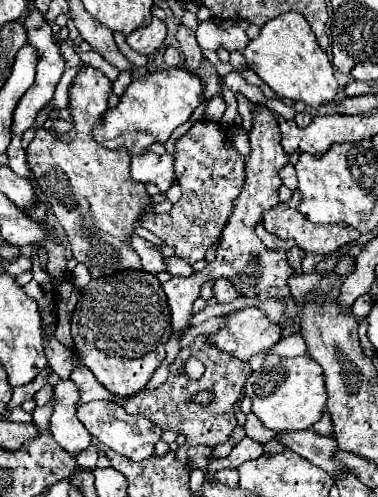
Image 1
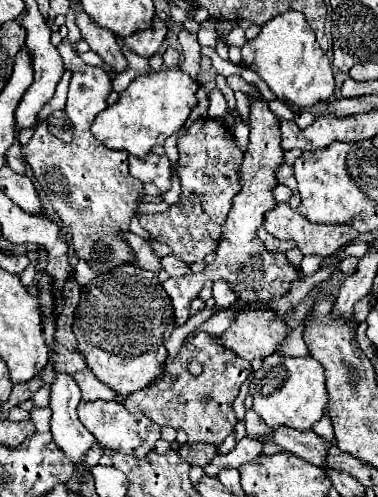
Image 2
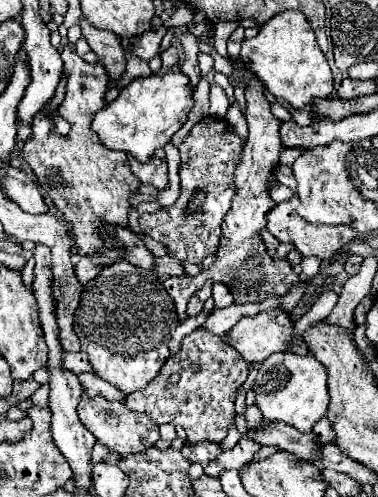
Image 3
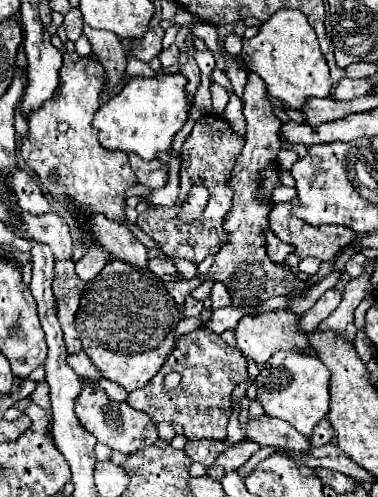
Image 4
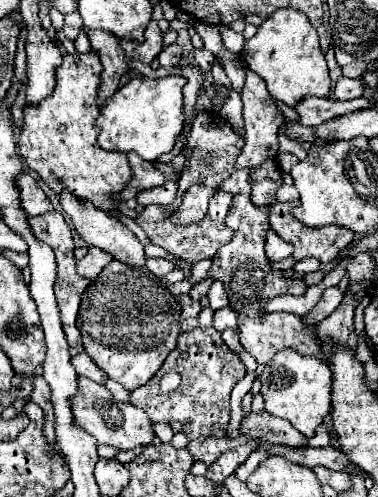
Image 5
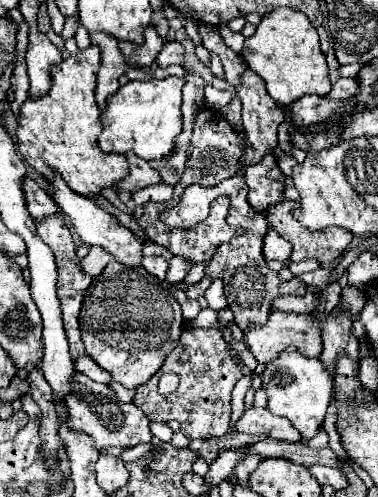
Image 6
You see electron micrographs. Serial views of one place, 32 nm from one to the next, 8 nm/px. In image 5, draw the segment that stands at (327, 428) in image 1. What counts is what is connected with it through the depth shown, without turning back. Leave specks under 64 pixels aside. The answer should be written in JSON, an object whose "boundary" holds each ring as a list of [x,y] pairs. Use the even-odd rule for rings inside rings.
{"boundary":[[[320,424],[320,428],[316,428],[316,434],[308,440],[308,446],[326,446],[330,442],[330,434],[326,430],[324,424]]]}

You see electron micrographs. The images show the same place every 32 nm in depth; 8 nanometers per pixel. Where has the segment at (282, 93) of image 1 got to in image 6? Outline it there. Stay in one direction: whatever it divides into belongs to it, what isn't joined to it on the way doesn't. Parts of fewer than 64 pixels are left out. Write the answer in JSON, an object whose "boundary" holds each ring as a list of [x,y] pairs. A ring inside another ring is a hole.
{"boundary":[[[276,8],[268,12],[268,16],[264,16],[256,26],[254,36],[244,40],[240,56],[248,68],[252,68],[264,80],[268,96],[282,106],[288,106],[306,94],[326,96],[330,92],[332,82],[328,78],[328,66],[318,44],[318,34],[298,10]]]}

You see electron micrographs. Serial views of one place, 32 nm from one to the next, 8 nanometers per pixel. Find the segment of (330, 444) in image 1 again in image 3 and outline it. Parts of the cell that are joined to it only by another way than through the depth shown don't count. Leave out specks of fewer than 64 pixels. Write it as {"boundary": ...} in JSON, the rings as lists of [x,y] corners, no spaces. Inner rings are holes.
{"boundary":[[[264,420],[262,426],[248,430],[248,438],[256,440],[262,446],[266,444],[266,446],[276,446],[280,450],[292,452],[302,460],[316,460],[316,450],[320,448],[314,442],[312,434],[302,434],[290,424],[280,424],[280,420],[274,420],[272,424]]]}

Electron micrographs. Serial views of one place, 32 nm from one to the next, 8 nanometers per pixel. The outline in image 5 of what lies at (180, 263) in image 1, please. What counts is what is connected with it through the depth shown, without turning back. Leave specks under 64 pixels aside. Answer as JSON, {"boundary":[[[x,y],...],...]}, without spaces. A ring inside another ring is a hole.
{"boundary":[[[146,258],[146,268],[156,274],[158,278],[164,278],[170,270],[172,270],[172,262],[170,260],[164,260],[164,258]]]}

